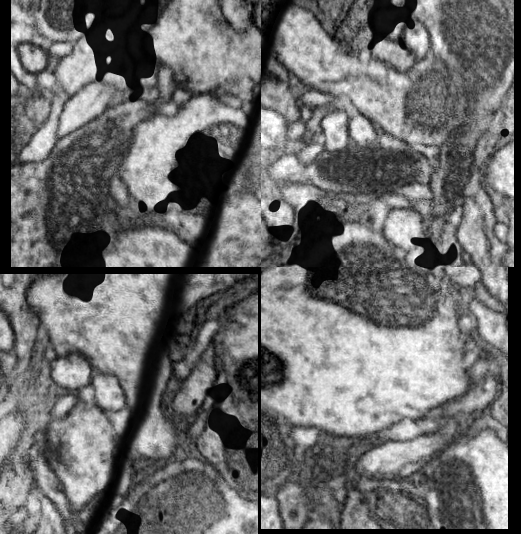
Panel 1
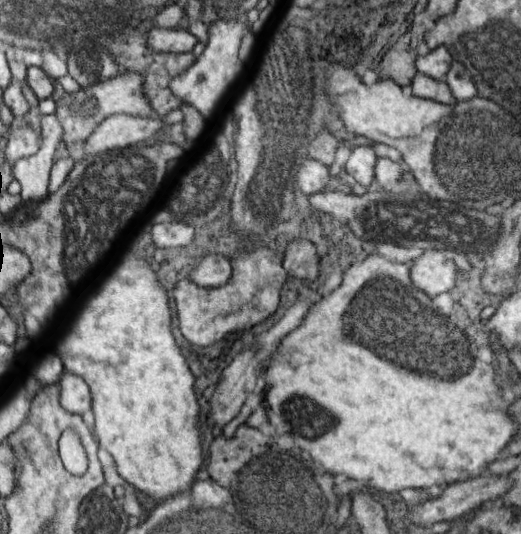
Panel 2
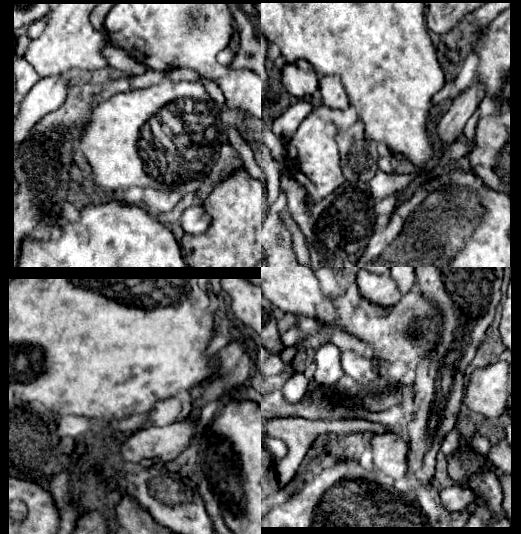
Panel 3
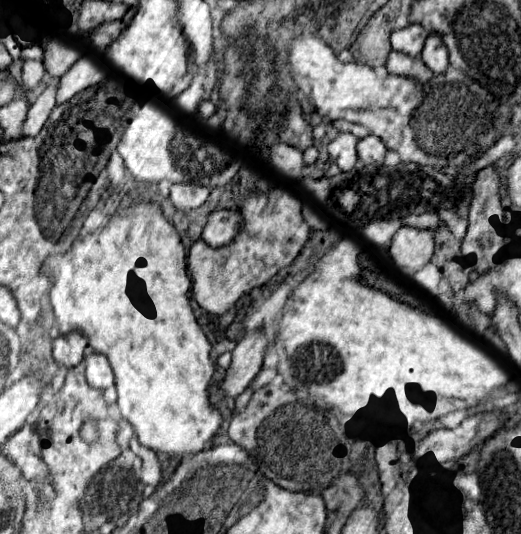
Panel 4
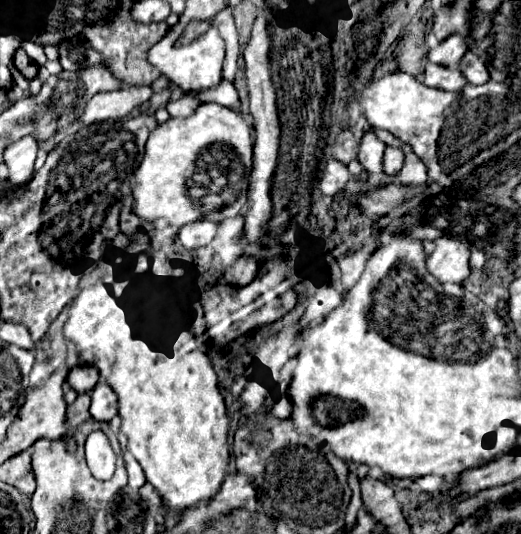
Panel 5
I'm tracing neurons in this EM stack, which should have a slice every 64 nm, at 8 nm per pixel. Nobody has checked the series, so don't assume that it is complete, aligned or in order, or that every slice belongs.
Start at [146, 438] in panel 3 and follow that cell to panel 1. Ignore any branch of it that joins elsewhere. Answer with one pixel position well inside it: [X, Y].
[394, 460]

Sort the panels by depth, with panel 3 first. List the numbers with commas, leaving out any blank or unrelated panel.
3, 1, 4, 2, 5

